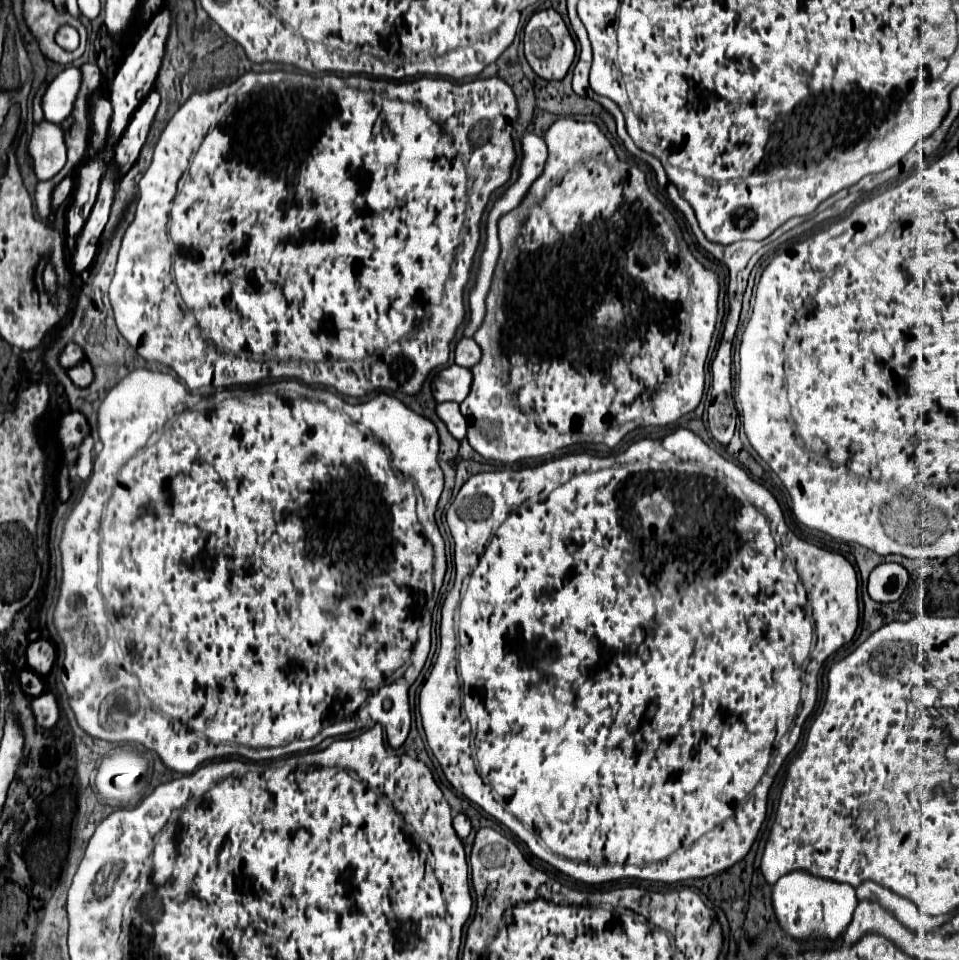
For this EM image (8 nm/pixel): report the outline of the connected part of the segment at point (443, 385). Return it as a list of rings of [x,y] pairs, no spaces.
[[[457,364],[441,370],[433,382],[433,396],[437,402],[463,402],[467,398],[467,394],[471,392],[471,382],[473,382],[473,374],[467,368],[461,368]]]

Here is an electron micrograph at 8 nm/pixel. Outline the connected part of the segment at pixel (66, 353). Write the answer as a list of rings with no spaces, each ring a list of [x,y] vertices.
[[[75,342],[67,344],[67,348],[61,352],[61,358],[59,358],[59,362],[61,362],[63,368],[73,368],[73,366],[85,362],[85,360],[87,358],[83,354],[83,348],[79,344],[75,344]]]

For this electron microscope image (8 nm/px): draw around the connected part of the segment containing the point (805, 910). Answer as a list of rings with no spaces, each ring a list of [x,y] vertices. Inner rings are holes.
[[[793,870],[779,878],[773,886],[773,906],[779,924],[793,938],[821,936],[821,938],[839,938],[847,924],[851,922],[853,910],[857,906],[855,888],[843,882],[831,882],[829,878],[819,878],[815,874],[807,874],[805,870]]]

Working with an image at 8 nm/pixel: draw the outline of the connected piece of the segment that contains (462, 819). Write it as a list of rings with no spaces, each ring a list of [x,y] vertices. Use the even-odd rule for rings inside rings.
[[[457,814],[453,818],[453,828],[455,828],[459,838],[467,838],[469,832],[471,832],[471,822],[469,822],[469,818],[465,814]]]

